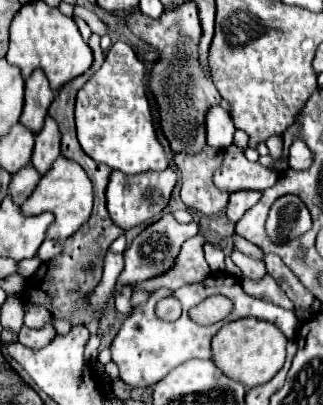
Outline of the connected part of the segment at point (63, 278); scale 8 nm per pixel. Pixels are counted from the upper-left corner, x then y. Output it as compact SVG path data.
M92 34L90 40L88 40L90 48L94 50L94 64L92 64L92 70L86 72L84 76L68 82L54 98L48 114L58 122L60 126L60 134L62 134L62 156L68 158L68 160L74 160L78 162L88 178L92 180L94 184L94 210L92 210L92 216L90 220L70 238L66 238L62 242L62 254L58 254L56 258L52 260L46 260L40 264L40 268L26 280L24 284L24 290L18 294L18 298L22 302L32 302L32 304L38 304L38 306L44 306L46 310L50 310L50 314L54 318L64 318L68 320L72 326L78 326L78 324L88 324L94 320L94 314L90 310L90 314L86 314L84 310L76 308L76 306L82 306L82 300L88 300L90 294L94 292L94 288L98 286L100 278L102 278L102 260L104 260L104 252L110 248L110 244L120 236L124 234L122 228L118 228L108 210L106 210L106 186L108 186L108 178L110 178L110 172L112 168L104 166L104 164L98 164L94 162L78 144L76 140L76 126L74 126L74 102L76 102L76 92L86 84L86 80L92 76L92 72L96 72L100 66L102 66L102 60L104 60L104 52L100 48L100 36L98 34Z

